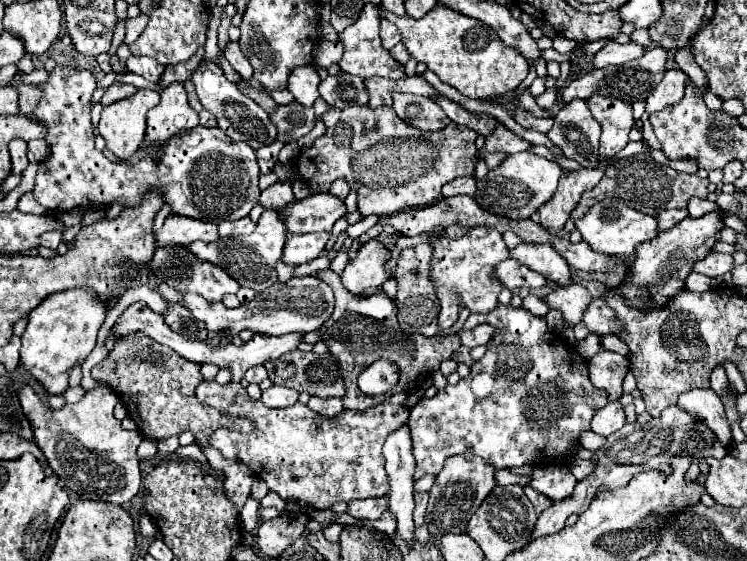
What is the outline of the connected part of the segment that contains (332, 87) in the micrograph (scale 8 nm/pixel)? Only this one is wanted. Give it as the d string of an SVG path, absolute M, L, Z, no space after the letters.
M343 71L333 77L329 75L325 81L321 81L319 93L331 107L337 109L369 103L369 95L363 79L357 79L355 75L345 75Z

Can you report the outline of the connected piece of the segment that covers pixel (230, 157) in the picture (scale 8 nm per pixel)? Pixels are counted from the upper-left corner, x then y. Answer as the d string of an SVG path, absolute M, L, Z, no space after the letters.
M57 65L51 73L49 79L41 85L41 101L37 103L33 111L33 119L37 123L43 123L47 127L45 141L51 149L51 153L39 161L37 169L37 179L33 187L33 197L47 209L51 211L71 211L71 209L103 209L113 201L119 201L123 207L135 205L141 201L141 195L153 187L163 189L163 201L171 205L171 213L175 215L187 215L193 219L201 219L207 223L221 223L221 221L235 221L241 217L247 217L253 205L259 199L259 165L255 159L255 151L249 149L247 143L237 143L231 141L219 127L195 127L189 131L183 131L181 135L175 135L161 147L161 161L155 165L149 157L147 151L141 147L137 155L133 155L127 161L113 163L109 161L101 151L95 149L93 145L93 127L91 127L91 97L95 91L95 77L91 71L85 69L75 69L75 67L65 67Z

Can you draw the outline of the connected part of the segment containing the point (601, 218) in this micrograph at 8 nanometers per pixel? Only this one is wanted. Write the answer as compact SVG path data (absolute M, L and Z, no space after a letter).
M603 199L595 203L585 217L575 221L575 227L579 229L581 237L589 247L603 255L615 255L619 259L629 261L635 255L635 247L643 241L649 241L657 235L657 221L651 215L643 215L641 211L635 211L621 203L619 199Z

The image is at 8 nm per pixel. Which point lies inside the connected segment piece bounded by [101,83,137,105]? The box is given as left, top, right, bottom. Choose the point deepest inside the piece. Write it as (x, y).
(119, 91)

